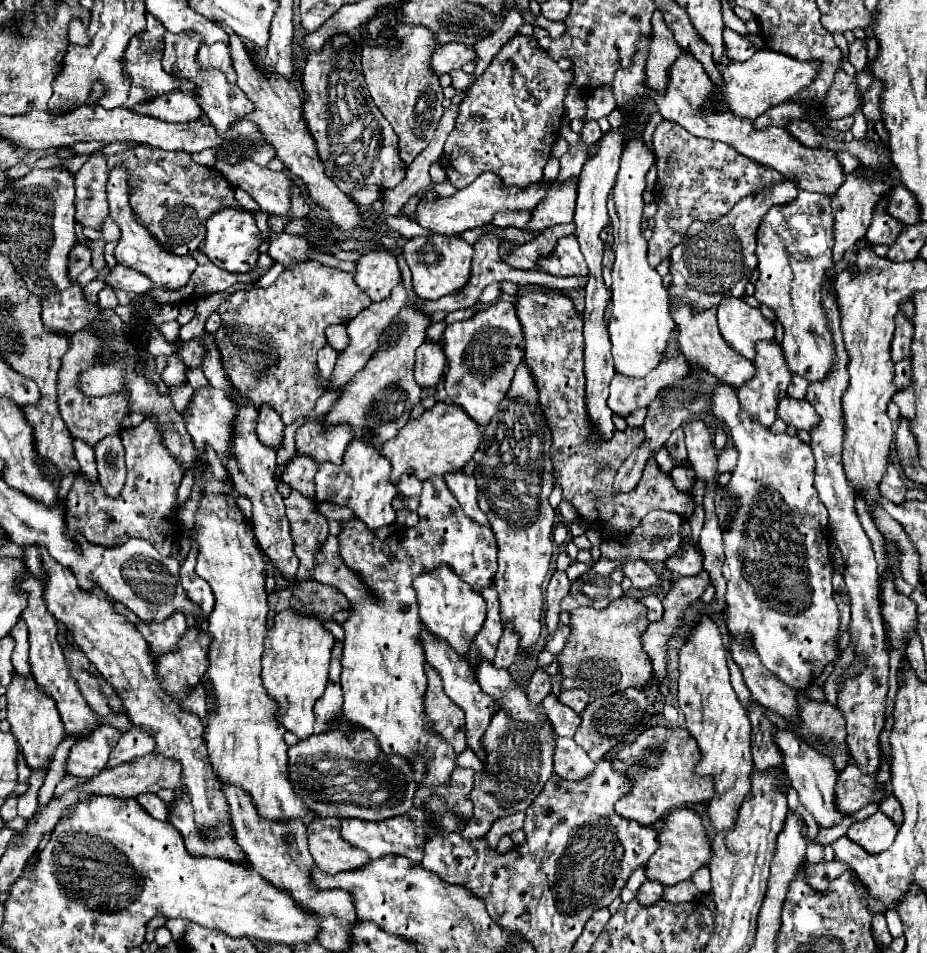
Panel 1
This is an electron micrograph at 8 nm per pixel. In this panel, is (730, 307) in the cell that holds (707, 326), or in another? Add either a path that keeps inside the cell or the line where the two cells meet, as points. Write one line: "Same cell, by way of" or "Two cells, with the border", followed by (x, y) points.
Two cells, with the border (716, 307), (716, 319), (723, 340), (728, 344), (728, 347), (732, 348), (732, 351), (744, 356), (744, 359), (752, 360)

